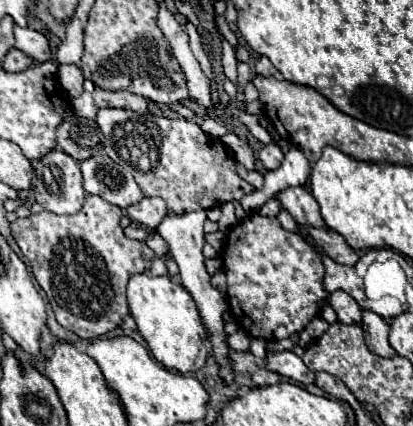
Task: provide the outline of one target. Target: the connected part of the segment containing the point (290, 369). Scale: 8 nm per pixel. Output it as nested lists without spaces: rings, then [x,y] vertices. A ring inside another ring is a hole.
[[[281,351],[281,353],[267,355],[267,369],[283,377],[289,377],[297,383],[303,383],[303,385],[309,385],[315,381],[315,373],[293,351]]]

